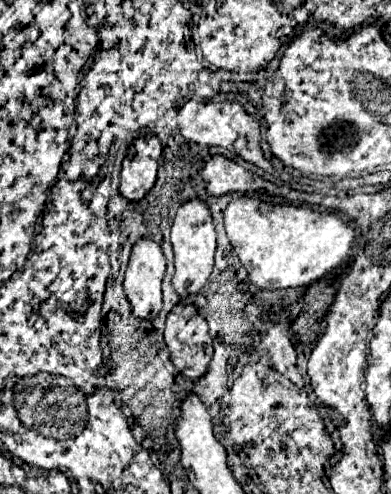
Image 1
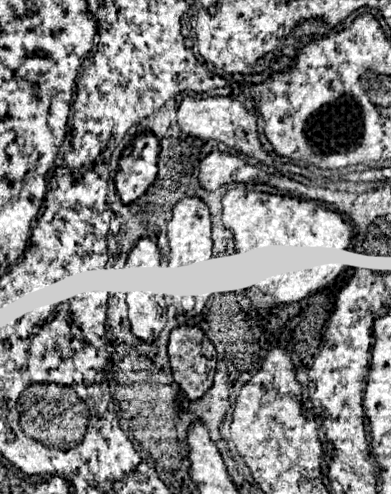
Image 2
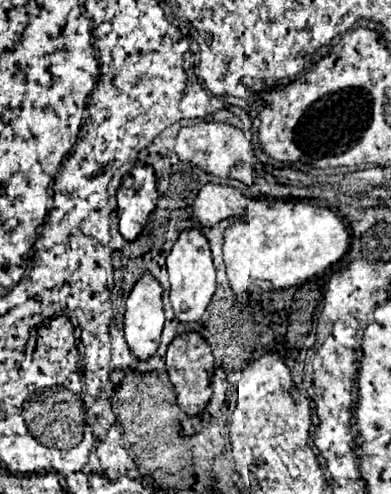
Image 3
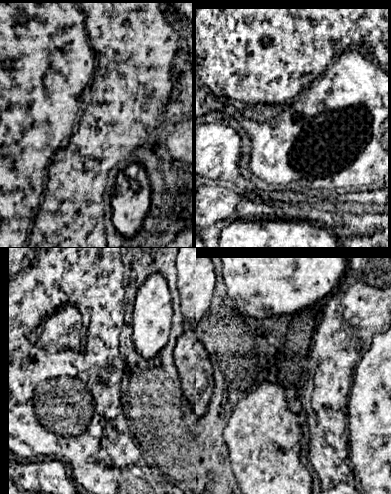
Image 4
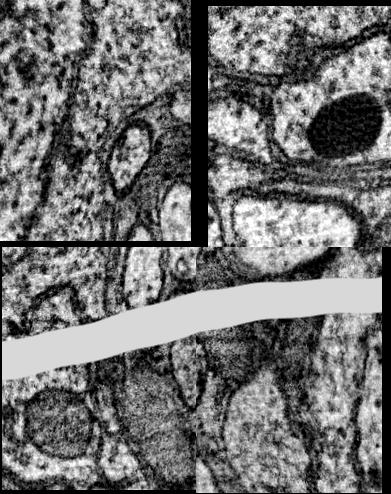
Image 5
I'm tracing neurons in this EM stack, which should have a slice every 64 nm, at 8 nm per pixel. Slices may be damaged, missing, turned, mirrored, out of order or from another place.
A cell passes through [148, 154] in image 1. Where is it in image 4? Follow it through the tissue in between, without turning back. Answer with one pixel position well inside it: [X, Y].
[131, 197]

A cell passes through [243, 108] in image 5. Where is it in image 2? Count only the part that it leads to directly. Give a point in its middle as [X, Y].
[210, 119]

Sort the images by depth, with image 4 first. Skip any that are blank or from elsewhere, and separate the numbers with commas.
4, 3, 5, 2, 1

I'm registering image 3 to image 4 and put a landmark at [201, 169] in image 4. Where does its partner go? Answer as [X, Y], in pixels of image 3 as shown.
[206, 171]

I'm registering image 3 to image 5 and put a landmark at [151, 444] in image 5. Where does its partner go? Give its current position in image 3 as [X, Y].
[148, 442]

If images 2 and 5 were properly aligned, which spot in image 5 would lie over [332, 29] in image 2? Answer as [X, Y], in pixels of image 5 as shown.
[345, 40]

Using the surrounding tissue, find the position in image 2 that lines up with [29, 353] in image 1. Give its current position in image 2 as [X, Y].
[30, 361]

